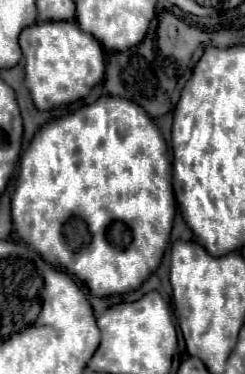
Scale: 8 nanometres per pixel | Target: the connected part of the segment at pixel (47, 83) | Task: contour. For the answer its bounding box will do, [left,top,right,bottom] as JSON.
[19,21,103,111]

